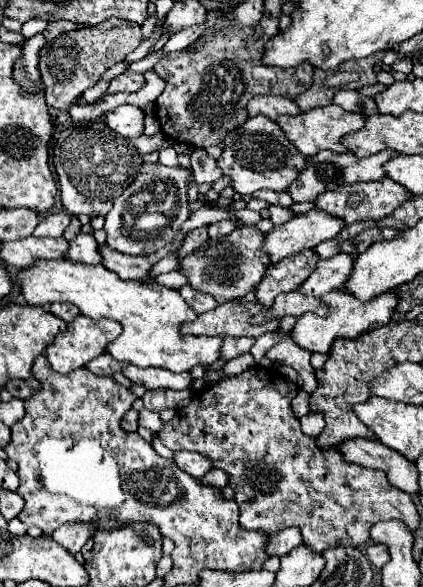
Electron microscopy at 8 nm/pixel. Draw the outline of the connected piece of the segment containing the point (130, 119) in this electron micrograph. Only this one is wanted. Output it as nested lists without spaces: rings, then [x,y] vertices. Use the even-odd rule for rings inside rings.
[[[119,106],[111,112],[105,112],[105,124],[121,134],[121,136],[141,136],[141,130],[143,130],[143,118],[145,114],[137,108],[137,106]]]

